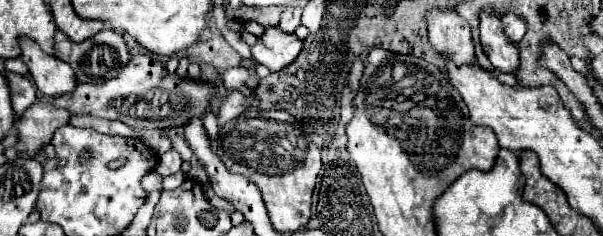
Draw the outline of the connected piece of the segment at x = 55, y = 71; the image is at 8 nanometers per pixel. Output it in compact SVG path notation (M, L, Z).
M23 37L19 45L21 45L21 59L29 67L29 73L43 95L59 97L75 91L77 79L69 63L57 57L49 57L39 49L35 41L29 41L27 37Z

